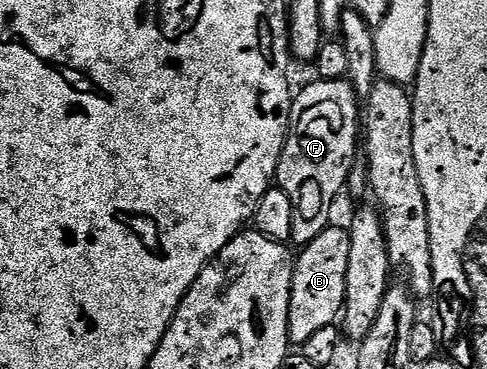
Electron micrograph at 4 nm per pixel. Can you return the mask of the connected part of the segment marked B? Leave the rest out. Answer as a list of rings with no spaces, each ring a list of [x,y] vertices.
[[[330,226],[313,238],[308,244],[302,245],[300,254],[294,261],[295,273],[291,279],[291,301],[289,302],[289,322],[287,323],[287,335],[290,343],[301,346],[317,334],[317,330],[325,330],[325,326],[335,324],[340,319],[343,303],[345,302],[345,274],[349,270],[349,238],[350,231],[346,227],[336,228]]]

